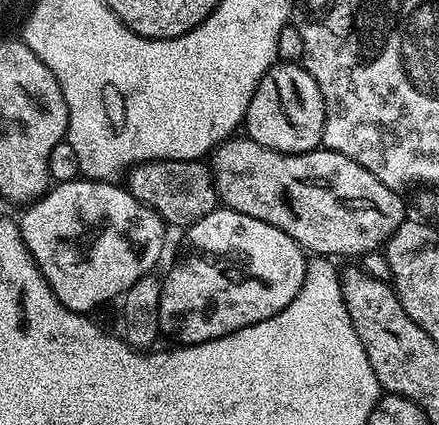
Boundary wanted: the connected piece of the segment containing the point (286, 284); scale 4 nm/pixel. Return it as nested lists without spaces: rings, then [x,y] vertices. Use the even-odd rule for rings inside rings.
[[[220,206],[186,228],[185,235],[191,255],[185,256],[167,277],[162,278],[160,291],[160,332],[164,336],[176,335],[180,344],[213,341],[237,329],[257,325],[257,321],[265,321],[286,309],[303,287],[308,260],[303,248],[289,237],[289,233],[265,221],[257,221],[257,217]]]

